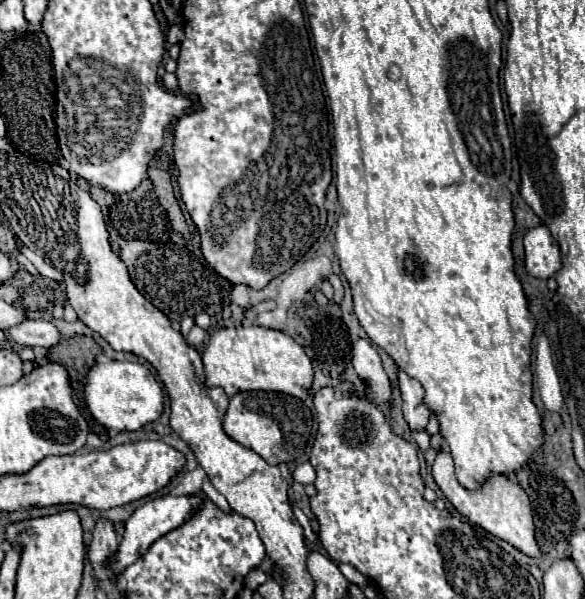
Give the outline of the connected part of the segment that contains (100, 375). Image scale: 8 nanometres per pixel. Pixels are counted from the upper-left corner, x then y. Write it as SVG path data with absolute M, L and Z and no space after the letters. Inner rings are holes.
M105 362L95 364L85 382L87 408L99 424L113 430L139 430L141 426L157 420L163 412L163 390L155 376L139 362Z

